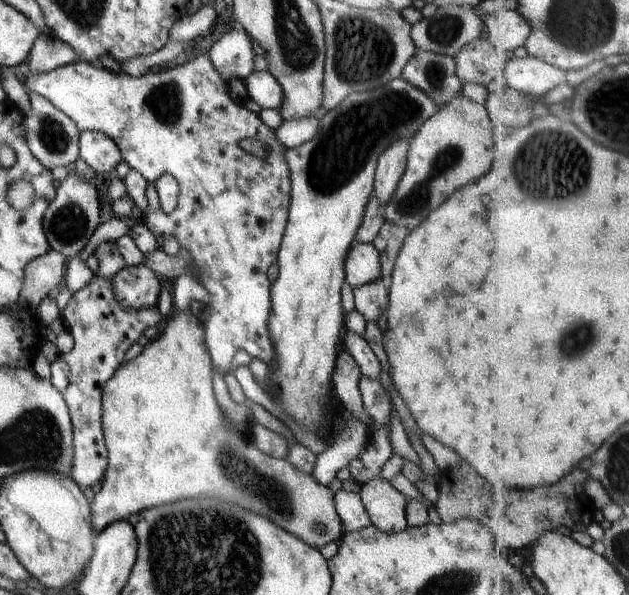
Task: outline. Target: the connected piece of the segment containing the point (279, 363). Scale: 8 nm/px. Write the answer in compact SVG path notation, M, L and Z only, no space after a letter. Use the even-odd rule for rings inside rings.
M404 78L393 79L384 87L372 89L368 93L348 95L336 109L328 110L319 119L318 133L310 141L286 149L284 153L290 172L291 198L288 223L277 255L278 275L270 285L272 313L268 319L268 331L276 353L272 365L267 365L272 391L280 391L280 395L278 399L270 399L280 405L288 417L316 435L330 435L334 421L331 375L345 330L346 312L340 303L340 291L346 282L344 259L352 241L355 241L366 201L374 189L377 159L392 143L400 139L412 139L422 124L440 107L426 93L404 81Z

